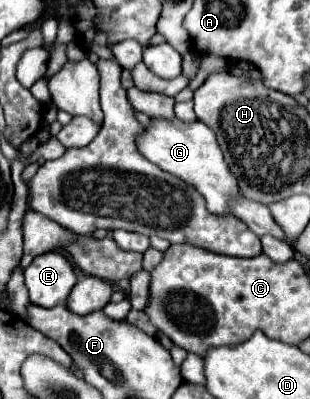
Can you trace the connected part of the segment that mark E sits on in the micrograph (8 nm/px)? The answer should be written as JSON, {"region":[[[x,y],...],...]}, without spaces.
{"region":[[[59,252],[41,254],[25,268],[25,286],[29,290],[29,300],[43,308],[65,304],[75,282],[75,268]]]}

